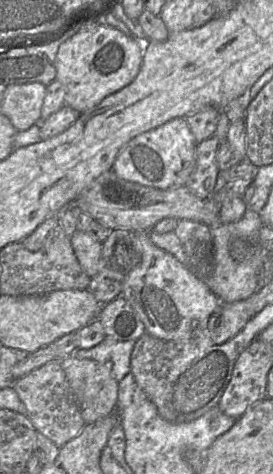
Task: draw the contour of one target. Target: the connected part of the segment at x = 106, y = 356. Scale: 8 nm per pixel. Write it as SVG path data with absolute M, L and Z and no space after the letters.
M107 337L98 345L88 349L77 349L76 358L91 359L111 369L113 377L119 382L131 372L131 353L135 341L119 341Z

